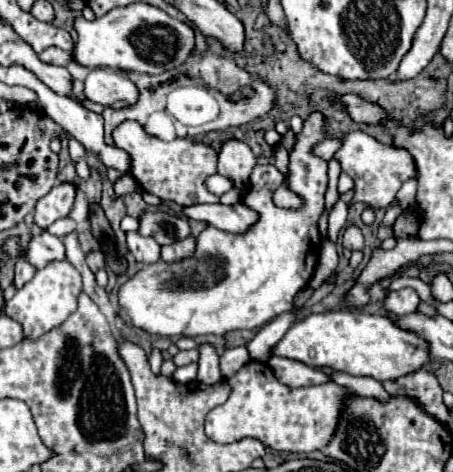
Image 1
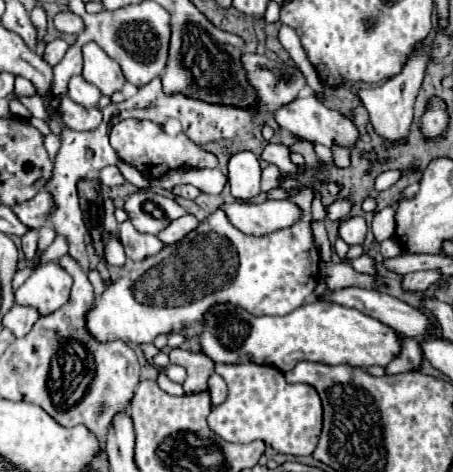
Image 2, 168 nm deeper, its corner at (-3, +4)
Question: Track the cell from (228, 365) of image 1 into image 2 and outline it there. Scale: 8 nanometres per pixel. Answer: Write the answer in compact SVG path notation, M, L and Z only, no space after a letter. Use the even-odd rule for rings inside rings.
M174 348L170 350L170 364L178 364L184 366L188 370L188 378L182 384L186 394L194 394L194 392L202 392L208 388L208 378L214 372L214 362L208 360L208 356L204 356L204 352L190 352L190 350L182 350L182 348Z

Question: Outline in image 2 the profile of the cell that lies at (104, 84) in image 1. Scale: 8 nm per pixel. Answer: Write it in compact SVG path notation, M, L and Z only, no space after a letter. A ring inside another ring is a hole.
M90 42L82 48L82 52L84 52L82 76L86 82L100 88L102 96L112 96L114 92L122 90L122 86L126 84L122 68L98 44Z

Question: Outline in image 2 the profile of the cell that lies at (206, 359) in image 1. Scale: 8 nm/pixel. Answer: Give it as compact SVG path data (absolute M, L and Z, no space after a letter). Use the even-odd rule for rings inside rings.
M212 374L210 380L208 380L208 392L212 394L212 404L218 406L226 400L226 394L228 394L228 388L224 384L224 378L218 376L218 374Z

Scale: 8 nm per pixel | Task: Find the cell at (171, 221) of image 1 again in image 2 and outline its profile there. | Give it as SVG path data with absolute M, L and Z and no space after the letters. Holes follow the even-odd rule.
M136 190L126 200L124 210L130 216L134 228L144 234L158 234L172 220L178 220L186 214L186 210L178 206L174 198L166 198L150 190Z

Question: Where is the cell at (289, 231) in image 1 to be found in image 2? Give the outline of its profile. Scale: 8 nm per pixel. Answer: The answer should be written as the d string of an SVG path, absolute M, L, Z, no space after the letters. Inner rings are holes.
M280 176L278 186L272 188L270 200L292 200L292 204L300 204L300 210L304 212L304 220L296 220L292 228L282 228L272 234L256 237L236 230L228 220L225 212L216 210L210 214L200 226L190 232L186 238L172 246L164 246L156 256L146 258L138 266L124 272L116 282L108 284L104 294L96 300L94 308L88 312L86 328L96 340L128 340L134 344L152 342L158 334L170 334L182 328L194 328L204 324L204 316L214 304L232 304L238 308L244 308L252 312L252 316L284 316L298 306L306 302L306 298L312 296L318 278L320 278L320 250L316 248L312 240L312 200L314 192L300 184L298 180ZM288 188L296 188L294 194L290 194ZM176 266L176 268L174 268Z

